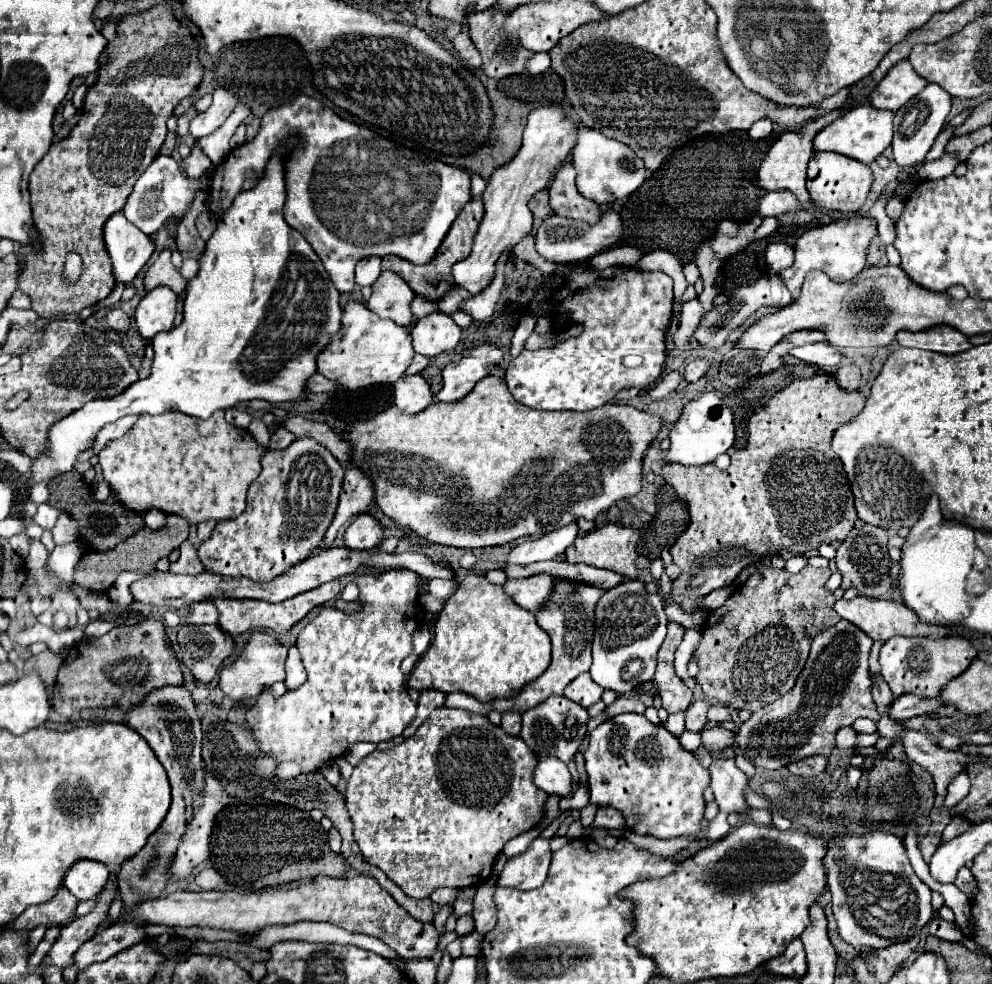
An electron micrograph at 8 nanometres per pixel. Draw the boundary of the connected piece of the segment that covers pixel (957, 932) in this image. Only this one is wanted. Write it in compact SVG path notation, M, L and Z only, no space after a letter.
M934 917L927 926L928 931L935 931L937 937L942 940L960 943L964 939L962 929L955 922L944 921L942 917Z

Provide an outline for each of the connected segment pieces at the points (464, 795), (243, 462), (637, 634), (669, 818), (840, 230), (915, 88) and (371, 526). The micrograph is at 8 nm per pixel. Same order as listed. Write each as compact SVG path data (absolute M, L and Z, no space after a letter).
M436 707L418 731L398 747L372 751L356 767L346 787L346 807L354 823L354 839L370 865L380 867L414 899L430 897L436 887L482 885L504 843L538 825L548 793L532 783L536 755L524 739L492 725L486 715L454 707Z
M168 411L164 415L140 415L136 425L124 437L110 441L98 457L104 479L128 509L144 513L156 507L164 513L182 515L188 523L200 523L206 519L232 519L246 509L246 491L260 475L260 457L264 451L266 449L262 449L252 435L232 427L224 419L224 411L216 411L210 419Z
M622 581L606 591L596 607L596 631L592 643L592 679L618 695L646 683L654 677L656 653L666 637L668 619L664 615L664 603L658 593L648 593L642 581Z
M638 713L616 715L590 733L584 759L590 803L620 811L634 833L676 839L700 831L706 809L704 789L710 785L710 773L662 725L654 725Z
M860 217L840 219L830 225L820 225L820 227L808 229L794 245L794 251L796 251L794 265L780 273L782 281L786 283L788 291L792 293L792 299L800 297L800 287L804 283L804 277L812 269L824 271L828 277L832 277L834 281L840 281L840 283L846 279L854 279L866 265L868 245L874 239L874 235L876 235L876 219L860 219Z
M904 59L904 61L896 63L886 73L886 77L878 83L878 87L870 95L870 103L878 109L898 111L906 101L916 97L926 85L928 85L928 81L924 77L916 75L912 65Z
M368 513L366 515L358 515L348 525L348 529L344 531L344 537L342 537L344 547L354 549L354 551L372 549L372 547L376 547L380 543L380 539L382 539L382 527Z

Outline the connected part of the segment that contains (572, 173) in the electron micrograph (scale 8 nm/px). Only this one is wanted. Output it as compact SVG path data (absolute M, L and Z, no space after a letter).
M566 163L556 171L548 193L550 193L550 207L556 215L568 219L580 219L586 223L598 223L604 215L600 203L592 203L592 199L580 195L576 191L576 169Z

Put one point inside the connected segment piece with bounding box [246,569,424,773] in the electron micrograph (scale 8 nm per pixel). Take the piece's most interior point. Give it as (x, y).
(355, 691)

